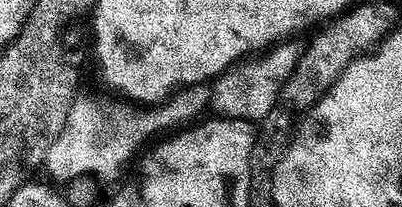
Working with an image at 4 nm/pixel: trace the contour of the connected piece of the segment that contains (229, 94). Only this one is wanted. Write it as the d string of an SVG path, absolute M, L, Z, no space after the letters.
M282 41L266 52L242 59L219 74L210 87L209 110L217 117L232 118L235 121L256 123L266 117L272 107L278 104L279 91L294 72L301 57L301 46Z

